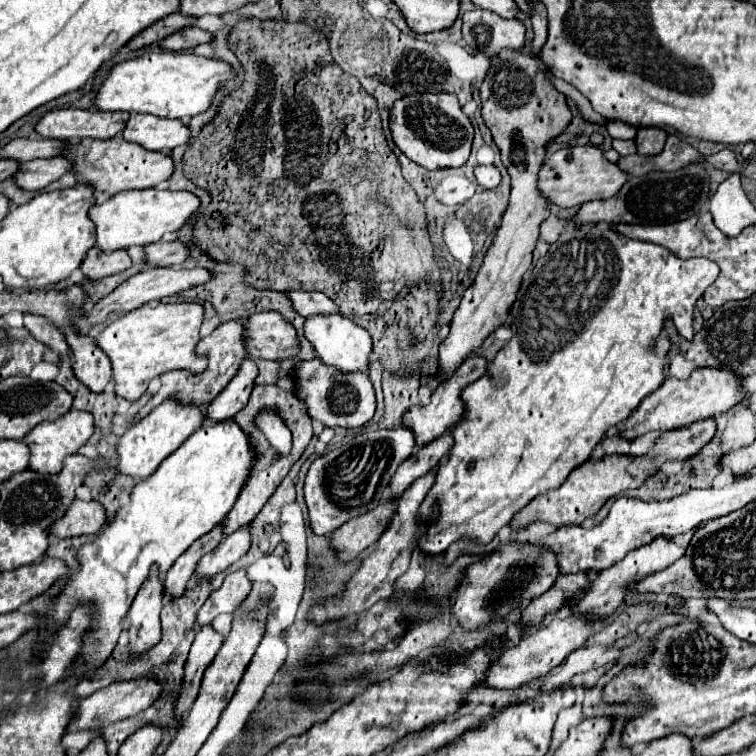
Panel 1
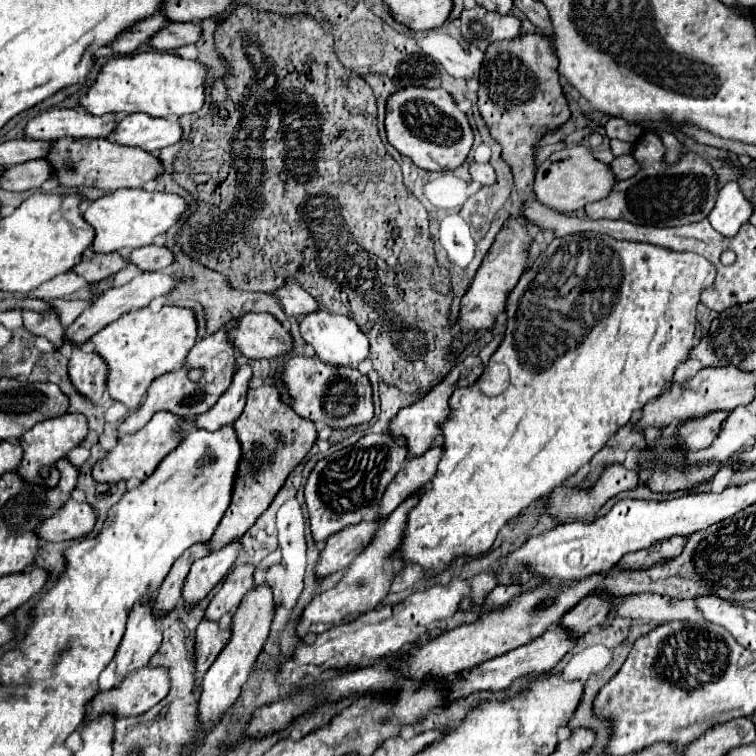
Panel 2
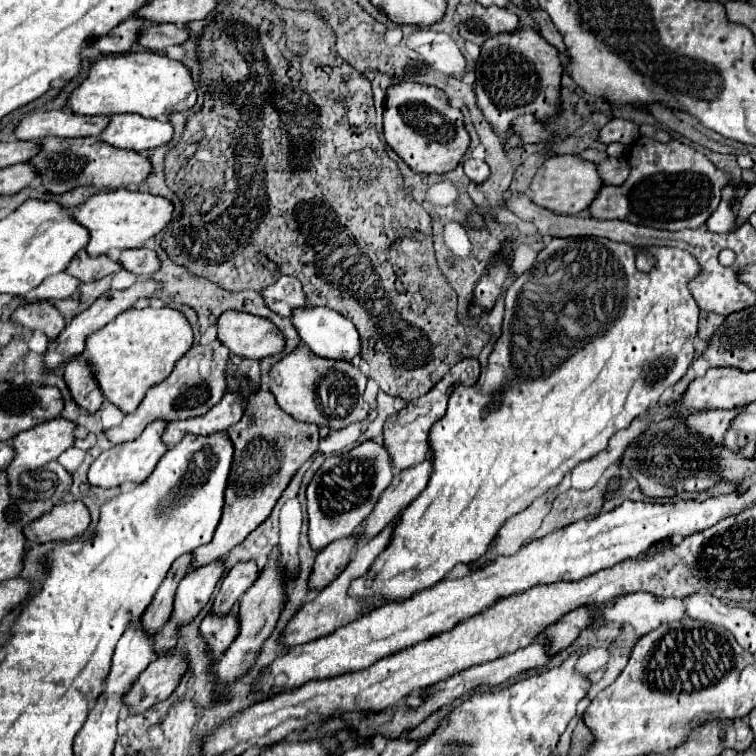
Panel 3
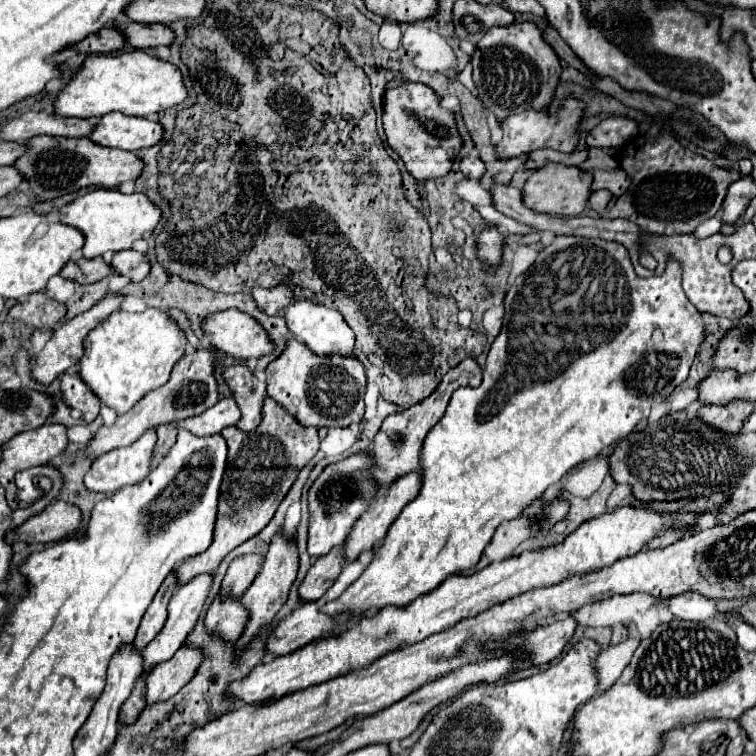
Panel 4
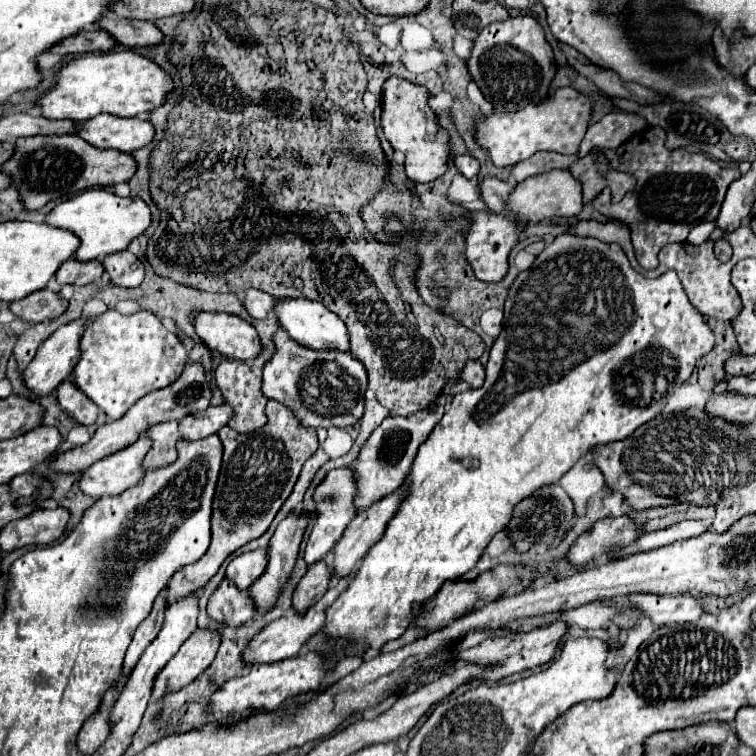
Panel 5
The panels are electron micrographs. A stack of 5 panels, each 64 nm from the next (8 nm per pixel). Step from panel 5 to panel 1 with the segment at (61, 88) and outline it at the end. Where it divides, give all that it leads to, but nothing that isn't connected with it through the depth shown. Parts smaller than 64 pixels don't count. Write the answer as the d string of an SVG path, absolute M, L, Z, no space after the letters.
M144 52L138 58L118 62L102 82L94 106L102 112L144 112L160 118L188 120L210 108L222 82L234 78L226 62L200 58L190 52Z

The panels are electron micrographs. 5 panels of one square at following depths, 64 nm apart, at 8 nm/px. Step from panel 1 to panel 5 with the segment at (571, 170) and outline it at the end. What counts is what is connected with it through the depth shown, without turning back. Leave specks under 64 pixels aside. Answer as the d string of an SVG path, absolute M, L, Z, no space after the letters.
M552 170L544 176L536 176L532 180L524 180L516 184L516 188L510 192L508 202L502 212L492 210L480 210L480 212L468 212L470 226L464 228L464 240L466 240L466 262L472 266L472 272L478 280L496 284L508 274L508 256L510 250L522 240L518 224L538 224L544 218L574 218L582 210L582 198L580 198L580 184L572 180L572 174L568 170Z

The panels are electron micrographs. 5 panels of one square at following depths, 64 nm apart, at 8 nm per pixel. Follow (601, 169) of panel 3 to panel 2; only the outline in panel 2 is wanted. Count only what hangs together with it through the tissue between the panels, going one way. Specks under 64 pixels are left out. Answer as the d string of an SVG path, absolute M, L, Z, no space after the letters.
M620 156L620 158L614 158L612 164L608 164L614 178L616 180L626 180L626 178L632 178L640 168L636 164L636 160L632 160L632 156Z

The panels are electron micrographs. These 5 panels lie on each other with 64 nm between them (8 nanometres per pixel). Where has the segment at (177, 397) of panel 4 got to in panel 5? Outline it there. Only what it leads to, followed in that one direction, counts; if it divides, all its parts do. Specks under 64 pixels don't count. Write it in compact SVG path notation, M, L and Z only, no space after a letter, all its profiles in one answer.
M186 364L184 372L182 372L180 380L176 380L176 384L170 384L168 388L162 388L162 390L156 390L156 392L150 392L148 396L138 400L120 420L100 426L94 432L94 436L90 438L88 444L58 454L52 460L50 466L52 466L54 472L60 472L60 474L80 474L86 468L90 468L94 462L98 462L98 460L114 454L116 450L122 450L124 446L136 442L140 438L140 434L146 432L152 424L160 424L160 422L166 422L166 420L180 420L180 418L184 418L188 414L204 412L208 408L208 404L210 404L210 396L212 396L210 386L204 380L202 366L200 364Z

